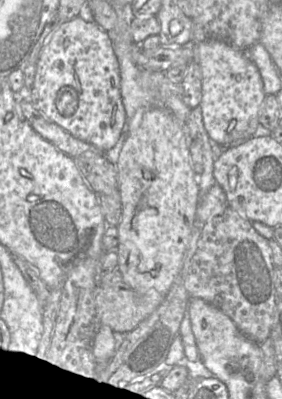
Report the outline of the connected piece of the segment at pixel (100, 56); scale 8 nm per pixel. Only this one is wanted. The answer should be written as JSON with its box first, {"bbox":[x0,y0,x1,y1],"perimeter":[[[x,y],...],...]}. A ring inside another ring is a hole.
{"bbox":[27,17,126,153],"perimeter":[[[76,17],[61,23],[45,43],[27,98],[34,107],[73,137],[107,153],[126,131],[120,69],[107,31]]]}

